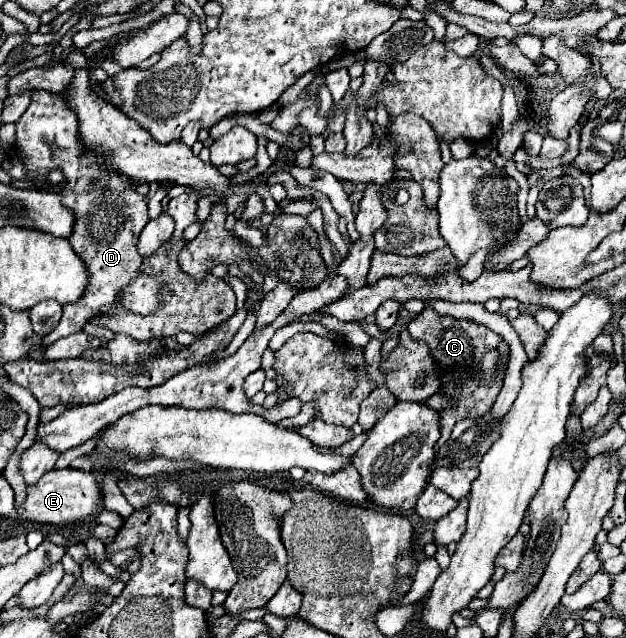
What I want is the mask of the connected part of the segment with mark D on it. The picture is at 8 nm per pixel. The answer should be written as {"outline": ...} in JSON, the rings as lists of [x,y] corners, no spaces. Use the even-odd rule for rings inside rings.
{"outline":[[[32,90],[30,106],[16,122],[16,154],[22,160],[26,174],[32,178],[32,188],[36,190],[48,190],[52,186],[48,182],[48,174],[52,170],[60,170],[64,174],[60,198],[76,218],[74,232],[68,240],[88,270],[88,284],[82,298],[62,306],[60,324],[54,332],[44,336],[44,346],[56,342],[60,336],[80,332],[92,316],[110,312],[118,298],[124,308],[138,314],[150,314],[158,306],[158,284],[154,284],[154,278],[146,274],[138,276],[144,260],[138,256],[136,244],[148,222],[146,198],[134,190],[134,180],[126,178],[126,174],[90,152],[78,136],[78,118],[74,110],[66,106],[64,98],[46,90]]]}

